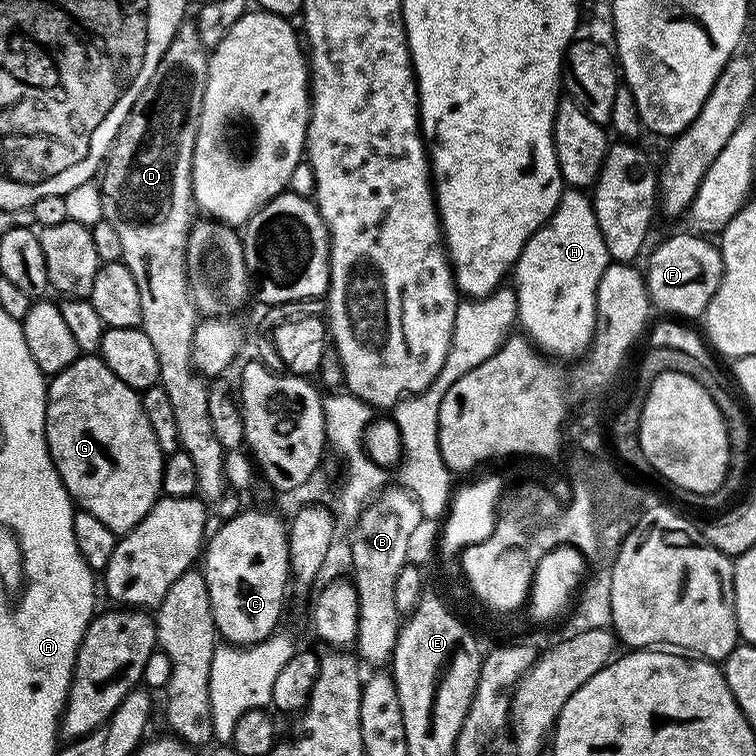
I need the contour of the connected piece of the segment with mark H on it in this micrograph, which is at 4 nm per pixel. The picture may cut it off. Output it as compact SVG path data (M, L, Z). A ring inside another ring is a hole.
M565 190L561 192L560 201L555 210L553 210L552 217L528 239L526 246L522 250L522 254L516 259L516 267L514 269L514 277L516 276L514 287L516 290L516 301L518 302L518 310L516 311L518 324L519 327L524 327L521 328L523 335L527 336L541 353L547 354L552 358L561 356L564 360L570 359L571 356L580 358L587 353L588 346L592 343L592 335L596 332L596 291L600 285L602 274L607 270L609 263L610 257L606 250L606 242L602 238L602 230L598 226L598 218L592 209L592 201L589 193L584 190Z

